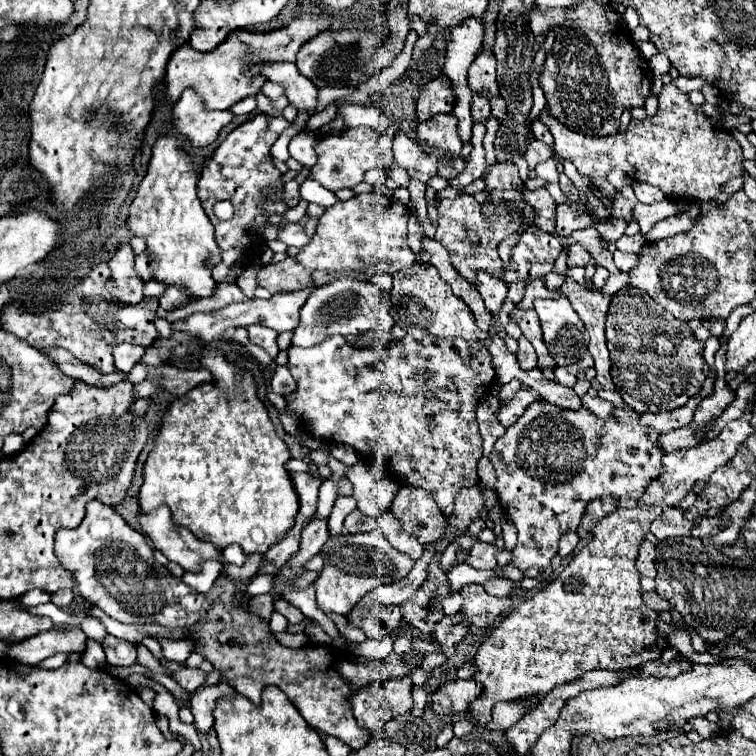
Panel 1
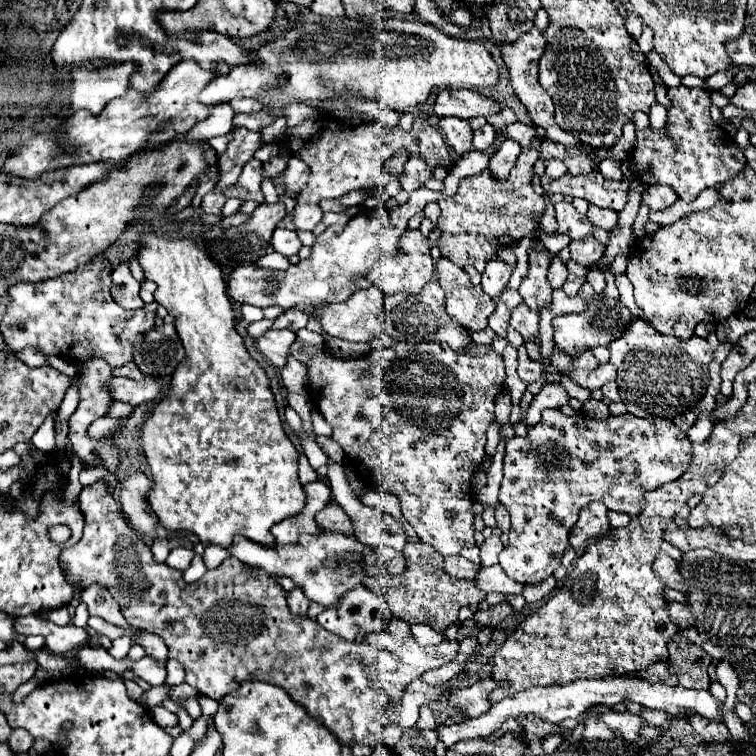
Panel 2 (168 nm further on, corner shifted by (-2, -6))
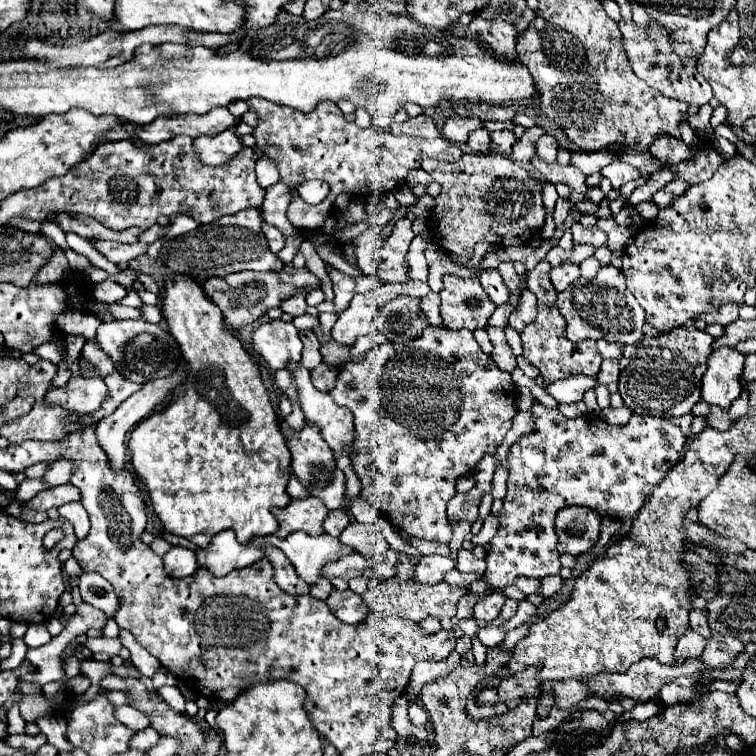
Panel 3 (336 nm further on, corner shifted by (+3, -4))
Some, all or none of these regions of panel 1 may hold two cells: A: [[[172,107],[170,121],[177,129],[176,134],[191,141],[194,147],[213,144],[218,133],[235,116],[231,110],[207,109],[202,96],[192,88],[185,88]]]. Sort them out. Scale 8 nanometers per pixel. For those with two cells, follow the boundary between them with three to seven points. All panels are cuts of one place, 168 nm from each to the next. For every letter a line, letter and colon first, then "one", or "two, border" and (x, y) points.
A: one

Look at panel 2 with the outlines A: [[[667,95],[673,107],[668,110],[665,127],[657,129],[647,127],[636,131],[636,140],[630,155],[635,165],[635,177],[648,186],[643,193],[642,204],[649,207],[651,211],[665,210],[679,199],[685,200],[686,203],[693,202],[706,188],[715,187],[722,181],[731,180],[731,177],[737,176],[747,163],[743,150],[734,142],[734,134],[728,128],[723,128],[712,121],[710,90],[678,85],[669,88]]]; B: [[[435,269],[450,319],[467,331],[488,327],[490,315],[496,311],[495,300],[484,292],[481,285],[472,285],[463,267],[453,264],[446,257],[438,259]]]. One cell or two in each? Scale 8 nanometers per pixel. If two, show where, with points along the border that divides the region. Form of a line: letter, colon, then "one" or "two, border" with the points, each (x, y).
A: two, border (648, 186), (652, 184), (669, 185), (679, 198)
B: one

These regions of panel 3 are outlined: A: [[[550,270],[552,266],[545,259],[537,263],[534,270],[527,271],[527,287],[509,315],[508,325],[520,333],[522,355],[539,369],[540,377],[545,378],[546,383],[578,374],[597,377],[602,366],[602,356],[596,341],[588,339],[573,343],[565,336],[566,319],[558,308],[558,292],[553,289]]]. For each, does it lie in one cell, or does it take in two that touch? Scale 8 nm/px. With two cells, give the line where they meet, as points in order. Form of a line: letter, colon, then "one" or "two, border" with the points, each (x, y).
A: two, border (525, 289), (528, 289), (536, 299), (536, 314), (519, 332)

